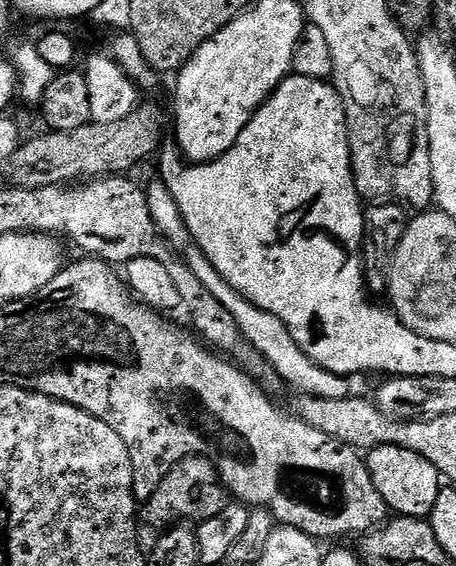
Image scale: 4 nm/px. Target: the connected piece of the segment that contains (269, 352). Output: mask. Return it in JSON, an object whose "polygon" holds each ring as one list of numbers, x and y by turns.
{"polygon":[[198,246,188,247,187,250,188,252,185,252,187,265,193,270,193,274,197,274,197,278,201,278,201,286,205,286,205,290,209,290,209,294,213,294,213,298,217,298,217,302,221,302,221,306,225,306,225,310,229,310,229,314,233,314,237,326,241,326,241,332,245,334,248,342,270,362,276,374,283,379,284,385,291,387,292,384,298,389,298,393,317,398,345,398,352,395,353,388,347,385,350,384,348,377,338,376,317,366,317,362,313,362,299,349,297,342,293,342,293,338,287,327,281,322,281,318,261,310,253,302,246,300,233,286,229,286,229,282,209,262,209,258]]}

